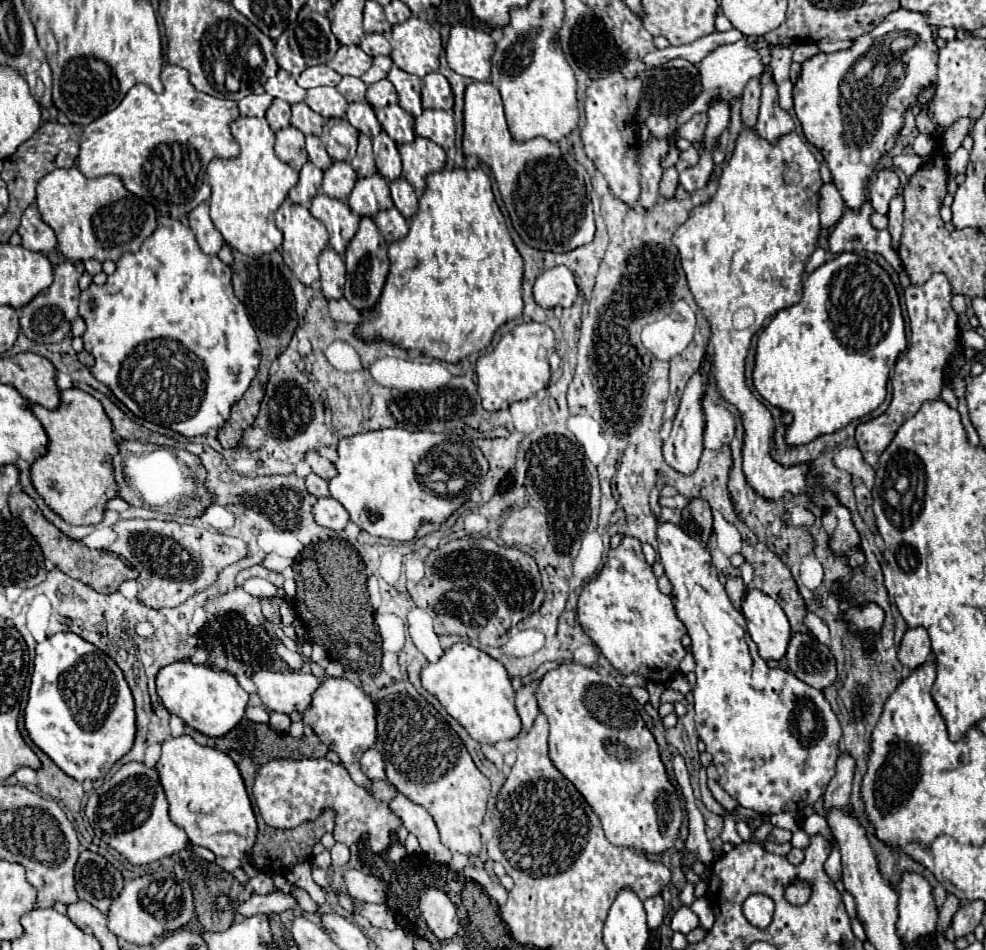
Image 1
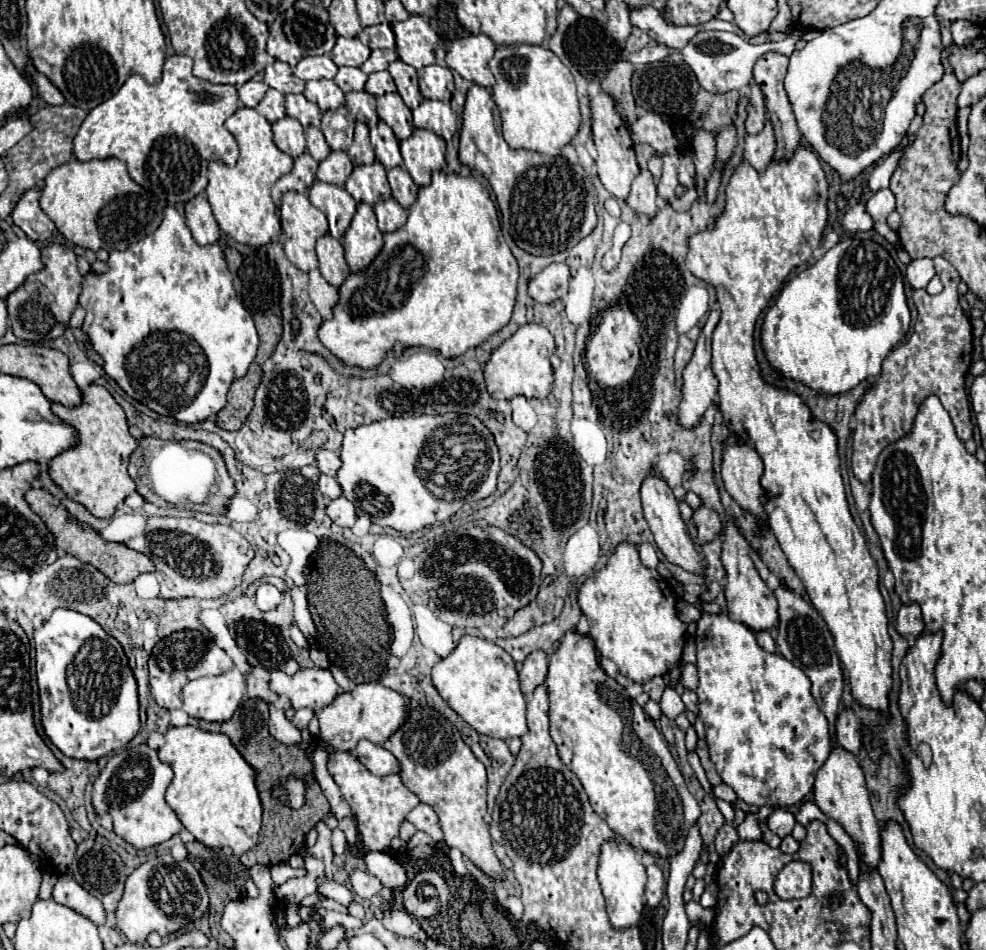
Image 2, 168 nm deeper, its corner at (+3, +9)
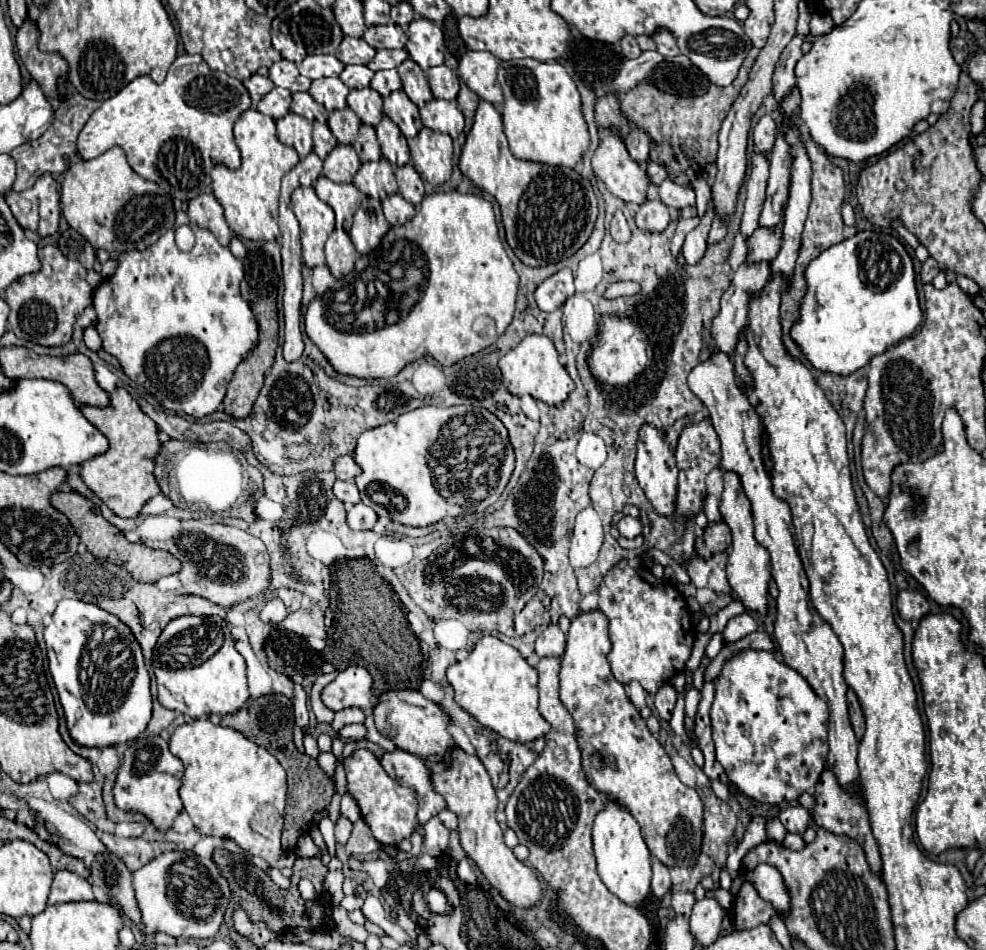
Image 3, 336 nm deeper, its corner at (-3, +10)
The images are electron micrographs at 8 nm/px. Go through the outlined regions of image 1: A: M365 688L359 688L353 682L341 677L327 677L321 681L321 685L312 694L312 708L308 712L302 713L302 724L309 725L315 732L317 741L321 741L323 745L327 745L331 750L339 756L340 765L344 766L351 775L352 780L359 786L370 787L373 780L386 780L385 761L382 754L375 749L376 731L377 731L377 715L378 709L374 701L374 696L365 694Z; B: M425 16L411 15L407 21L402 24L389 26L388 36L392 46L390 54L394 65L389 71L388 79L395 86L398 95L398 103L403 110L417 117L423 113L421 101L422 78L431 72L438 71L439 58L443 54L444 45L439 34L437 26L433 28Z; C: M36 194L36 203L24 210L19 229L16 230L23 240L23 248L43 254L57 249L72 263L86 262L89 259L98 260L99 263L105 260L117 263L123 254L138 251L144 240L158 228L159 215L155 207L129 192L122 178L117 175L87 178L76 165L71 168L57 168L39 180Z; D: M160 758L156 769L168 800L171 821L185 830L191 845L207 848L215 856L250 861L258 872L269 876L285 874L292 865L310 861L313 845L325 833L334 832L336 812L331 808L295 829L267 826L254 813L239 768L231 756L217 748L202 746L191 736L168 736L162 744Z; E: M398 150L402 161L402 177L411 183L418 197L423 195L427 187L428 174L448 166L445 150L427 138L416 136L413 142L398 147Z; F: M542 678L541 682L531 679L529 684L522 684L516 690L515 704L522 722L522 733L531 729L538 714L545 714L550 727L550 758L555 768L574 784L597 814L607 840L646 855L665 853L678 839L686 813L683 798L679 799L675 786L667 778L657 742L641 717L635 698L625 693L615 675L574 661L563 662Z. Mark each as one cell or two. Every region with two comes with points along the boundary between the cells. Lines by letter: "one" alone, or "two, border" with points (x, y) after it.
A: two, border (373, 747), (369, 748), (359, 759), (359, 767), (370, 781)
B: two, border (394, 65), (396, 64), (421, 79)
C: two, border (36, 203), (40, 218), (55, 234), (57, 248)
D: two, border (258, 818), (254, 839), (250, 860)
E: one
F: two, border (540, 682), (535, 691), (536, 702), (540, 712)

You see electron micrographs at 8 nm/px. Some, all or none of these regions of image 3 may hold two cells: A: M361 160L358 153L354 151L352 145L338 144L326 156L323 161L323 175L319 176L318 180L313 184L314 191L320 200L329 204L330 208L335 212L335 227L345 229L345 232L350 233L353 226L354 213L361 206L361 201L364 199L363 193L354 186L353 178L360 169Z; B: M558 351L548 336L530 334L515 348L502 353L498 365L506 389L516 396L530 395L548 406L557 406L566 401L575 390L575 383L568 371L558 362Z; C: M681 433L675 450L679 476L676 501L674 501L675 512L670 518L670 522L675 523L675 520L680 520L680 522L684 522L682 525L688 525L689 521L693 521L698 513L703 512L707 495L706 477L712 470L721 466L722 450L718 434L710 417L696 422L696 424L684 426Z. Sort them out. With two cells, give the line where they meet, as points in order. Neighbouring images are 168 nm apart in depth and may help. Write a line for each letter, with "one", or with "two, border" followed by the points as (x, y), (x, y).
A: two, border (322, 175), (337, 182), (352, 183)
B: one
C: one

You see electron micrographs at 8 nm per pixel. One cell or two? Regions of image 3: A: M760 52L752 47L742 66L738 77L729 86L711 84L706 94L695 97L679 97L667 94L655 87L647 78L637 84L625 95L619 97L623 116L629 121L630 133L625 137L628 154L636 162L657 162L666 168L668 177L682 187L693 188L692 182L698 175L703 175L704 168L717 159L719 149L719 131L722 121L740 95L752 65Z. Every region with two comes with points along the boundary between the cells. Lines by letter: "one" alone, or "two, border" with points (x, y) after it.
A: two, border (631, 127), (639, 127), (649, 138), (647, 161)

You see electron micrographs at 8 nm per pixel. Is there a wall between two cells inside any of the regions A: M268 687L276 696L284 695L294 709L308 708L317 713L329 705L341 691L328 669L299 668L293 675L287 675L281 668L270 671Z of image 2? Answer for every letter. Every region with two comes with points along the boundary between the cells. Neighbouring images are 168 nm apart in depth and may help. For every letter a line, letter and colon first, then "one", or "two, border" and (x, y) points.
A: one

